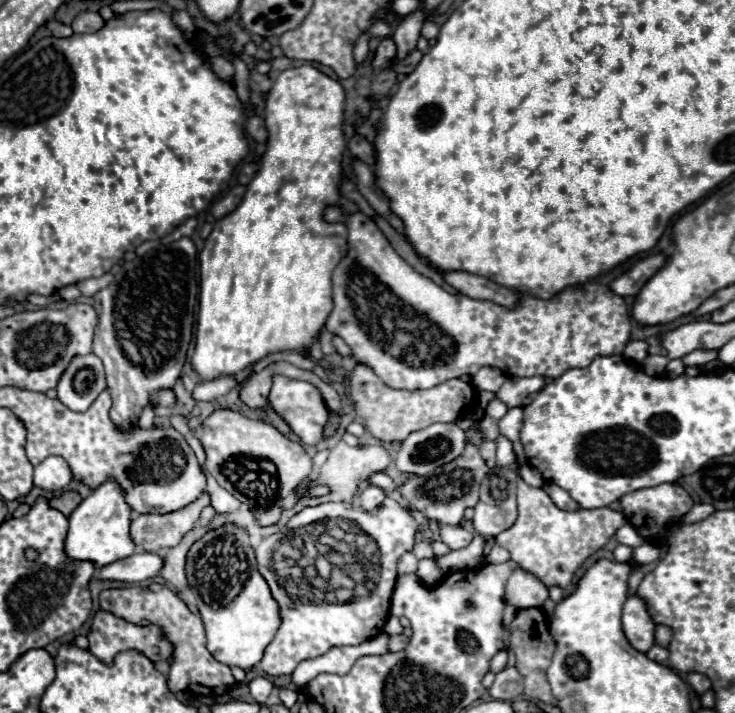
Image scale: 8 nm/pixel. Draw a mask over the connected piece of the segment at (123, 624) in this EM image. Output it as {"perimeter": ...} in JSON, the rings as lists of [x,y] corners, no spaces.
{"perimeter":[[[98,611],[94,615],[88,639],[90,639],[90,651],[104,663],[112,663],[114,655],[120,653],[120,651],[126,651],[126,649],[136,649],[136,651],[144,653],[150,661],[162,661],[162,659],[172,657],[172,645],[160,635],[158,627],[154,627],[154,625],[146,625],[146,627],[134,625],[134,623],[118,619],[112,613],[106,613],[106,611]]]}

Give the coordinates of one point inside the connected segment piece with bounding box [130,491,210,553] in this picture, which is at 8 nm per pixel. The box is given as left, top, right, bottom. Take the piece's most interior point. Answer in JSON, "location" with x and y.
{"location":[156,532]}

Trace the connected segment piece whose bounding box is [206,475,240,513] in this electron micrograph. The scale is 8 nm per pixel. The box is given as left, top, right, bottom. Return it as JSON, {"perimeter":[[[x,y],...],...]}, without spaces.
{"perimeter":[[[208,475],[208,487],[206,487],[206,491],[212,495],[212,507],[216,511],[220,511],[220,513],[238,509],[238,505],[240,505],[240,501],[236,497],[232,497],[230,493],[226,493],[224,489],[218,487],[218,483],[216,483],[216,479],[212,475]]]}

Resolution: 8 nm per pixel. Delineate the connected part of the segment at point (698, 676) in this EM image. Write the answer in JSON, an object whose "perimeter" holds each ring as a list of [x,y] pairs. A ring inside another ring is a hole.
{"perimeter":[[[688,673],[688,683],[692,685],[692,689],[694,689],[698,695],[702,695],[704,691],[708,691],[708,689],[712,687],[712,683],[708,681],[708,677],[702,675],[702,673]]]}

